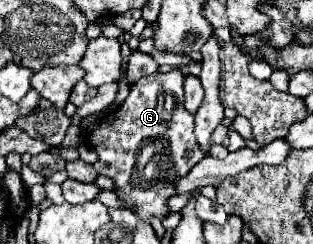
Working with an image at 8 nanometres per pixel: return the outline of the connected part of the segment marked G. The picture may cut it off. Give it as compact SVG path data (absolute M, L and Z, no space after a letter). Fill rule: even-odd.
M171 70L167 74L155 72L151 76L139 78L131 84L131 92L117 112L107 114L99 126L89 134L89 142L99 154L95 162L95 170L103 176L111 176L119 186L117 196L133 204L133 212L139 218L165 218L169 214L167 200L175 194L173 180L185 176L203 156L201 148L197 148L197 140L193 136L193 114L183 106L183 72ZM157 140L165 140L167 158L171 164L171 182L165 180L145 180L137 178L137 156L143 144L151 144Z

